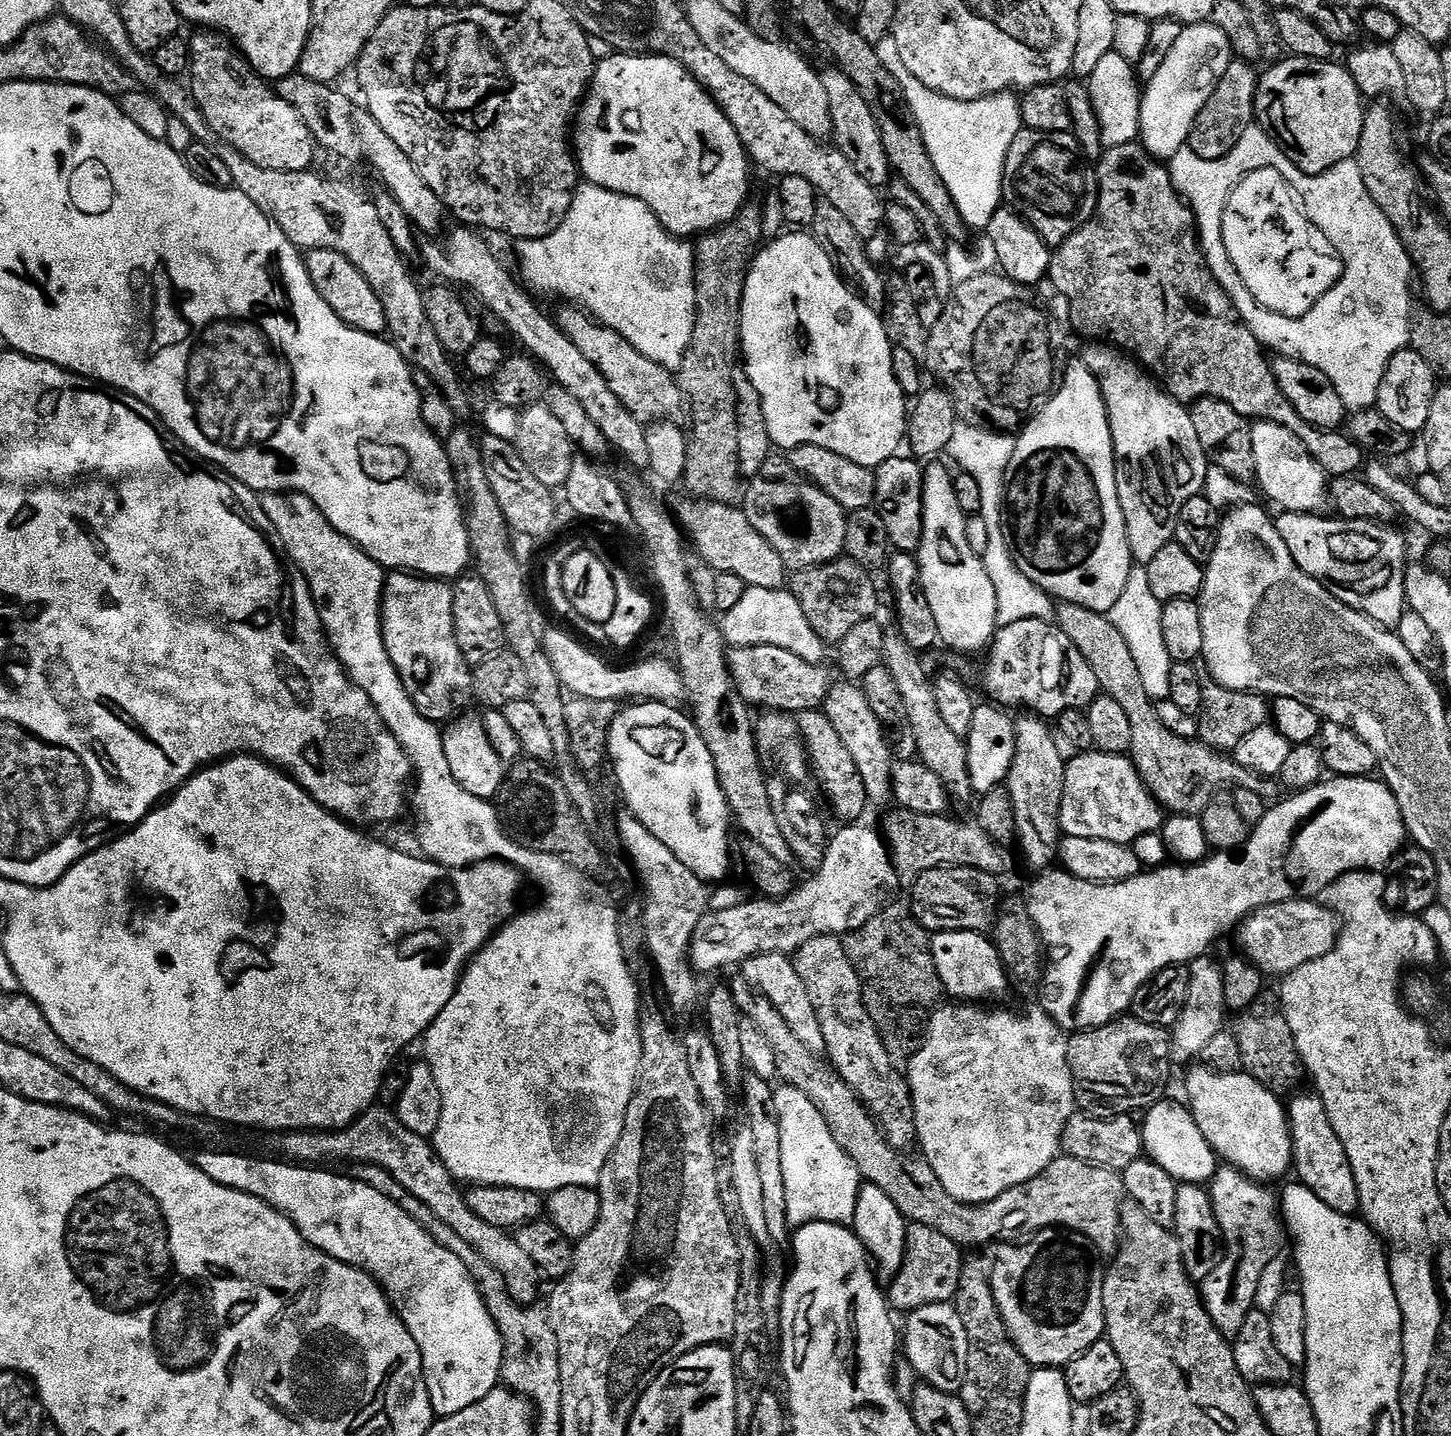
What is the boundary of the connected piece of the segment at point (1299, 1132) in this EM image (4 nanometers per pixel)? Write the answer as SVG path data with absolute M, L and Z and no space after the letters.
M1296 1094L1287 1101L1286 1111L1288 1125L1292 1131L1292 1163L1299 1183L1305 1184L1330 1210L1338 1210L1338 1214L1356 1216L1360 1211L1358 1198L1358 1182L1354 1182L1354 1170L1350 1166L1350 1158L1346 1158L1346 1150L1342 1146L1342 1138L1334 1134L1334 1126L1330 1126L1326 1106L1319 1095L1300 1096Z

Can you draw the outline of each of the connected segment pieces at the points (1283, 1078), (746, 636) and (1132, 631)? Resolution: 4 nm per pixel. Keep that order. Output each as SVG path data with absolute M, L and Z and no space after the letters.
M1264 998L1257 1000L1235 1017L1234 1031L1238 1038L1238 1046L1242 1049L1242 1068L1247 1075L1253 1076L1270 1091L1292 1094L1299 1089L1296 1087L1299 1086L1300 1079L1305 1079L1306 1069L1300 1061L1290 1022L1286 1022L1283 1011L1275 1003L1267 1004L1266 1001Z
M749 588L742 594L734 610L723 613L722 631L725 644L733 648L742 646L782 646L782 650L790 650L790 654L798 654L798 658L806 658L806 662L824 664L826 645L822 638L806 622L806 614L802 614L802 606L798 606L798 598L792 596L791 591L775 588L762 590Z
M1135 565L1130 572L1130 577L1127 578L1126 587L1122 590L1121 597L1118 598L1118 602L1114 604L1108 613L1111 621L1114 622L1114 626L1121 631L1122 638L1126 640L1130 654L1133 655L1134 662L1138 665L1138 674L1142 677L1142 686L1145 687L1147 696L1154 702L1168 699L1170 692L1170 670L1174 663L1170 658L1170 654L1167 653L1166 642L1163 641L1162 608L1163 603L1151 593L1147 567Z

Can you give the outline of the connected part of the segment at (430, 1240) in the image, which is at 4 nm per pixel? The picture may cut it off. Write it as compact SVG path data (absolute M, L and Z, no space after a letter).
M204 1150L200 1157L195 1157L194 1163L196 1167L202 1170L202 1174L206 1174L206 1178L210 1178L227 1188L233 1188L239 1192L257 1196L260 1200L265 1200L271 1208L284 1213L295 1224L296 1229L304 1235L309 1244L313 1244L316 1248L321 1248L326 1255L332 1256L344 1264L352 1264L354 1267L359 1268L360 1271L367 1272L384 1289L384 1295L388 1297L388 1303L392 1305L392 1309L396 1311L400 1321L406 1326L406 1330L410 1330L414 1342L418 1342L418 1350L422 1354L426 1390L430 1394L430 1406L437 1417L458 1414L458 1410L466 1410L466 1406L474 1406L474 1402L482 1402L482 1398L486 1398L486 1394L490 1394L496 1389L501 1383L500 1367L502 1366L502 1348L498 1326L494 1326L494 1320L490 1318L490 1314L486 1310L484 1300L480 1297L480 1291L476 1289L476 1283L473 1282L472 1275L469 1274L468 1268L462 1262L462 1258L458 1258L458 1254L450 1254L450 1250L446 1250L446 1246L442 1246L433 1236L426 1234L426 1230L422 1230L422 1226L418 1226L418 1222L414 1222L414 1218L410 1218L410 1214L405 1214L399 1206L394 1206L394 1202L390 1202L390 1198L384 1197L383 1194L378 1194L378 1190L370 1190L370 1186L366 1186L362 1182L353 1180L351 1175L335 1176L334 1173L324 1172L328 1170L321 1170L316 1166L297 1166L281 1162L276 1158L255 1160L252 1156L239 1156L236 1152L220 1151L224 1150Z

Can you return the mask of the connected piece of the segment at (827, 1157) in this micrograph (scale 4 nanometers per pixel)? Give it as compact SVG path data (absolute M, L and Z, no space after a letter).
M791 1086L775 1089L782 1130L782 1170L786 1177L786 1210L792 1226L813 1224L821 1220L831 1224L851 1225L854 1210L858 1206L858 1194L862 1177L858 1166L844 1153L842 1146L834 1142L826 1118L802 1094Z

